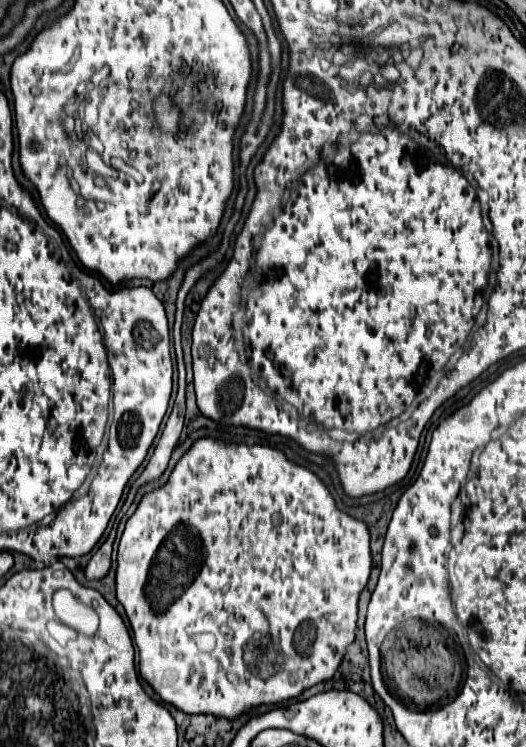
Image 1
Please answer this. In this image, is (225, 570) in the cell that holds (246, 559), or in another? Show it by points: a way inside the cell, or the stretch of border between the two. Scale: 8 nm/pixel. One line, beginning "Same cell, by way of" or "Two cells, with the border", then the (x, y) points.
Same cell, by way of (237, 568)

